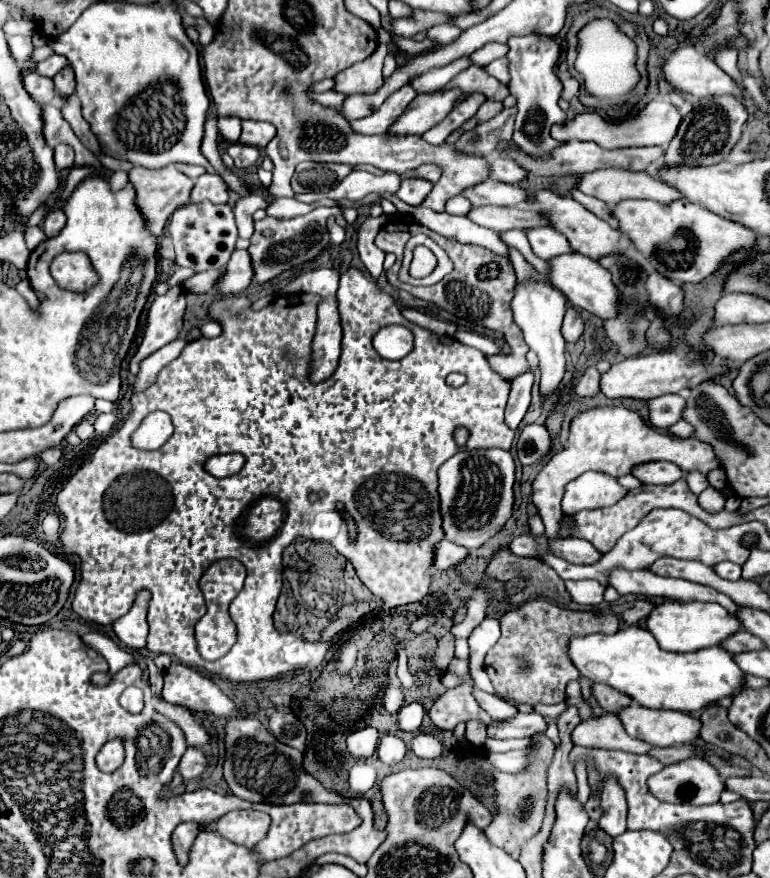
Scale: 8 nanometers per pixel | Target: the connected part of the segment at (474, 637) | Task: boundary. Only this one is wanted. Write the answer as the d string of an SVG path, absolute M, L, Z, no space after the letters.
M486 617L486 619L484 619L484 621L482 621L482 623L480 623L480 625L478 625L478 627L476 627L476 629L474 629L474 631L472 631L472 635L470 635L470 637L468 637L468 647L470 647L470 669L472 669L472 679L474 679L474 683L476 683L476 685L478 685L478 687L480 687L480 689L482 689L482 691L488 691L488 693L492 693L493 695L496 695L496 696L500 697L501 699L504 699L504 701L514 705L516 707L516 709L522 713L531 713L533 711L531 705L516 705L512 700L498 695L494 691L494 689L492 689L492 685L490 685L490 679L488 679L488 675L486 675L486 671L484 671L484 657L486 657L486 653L488 653L488 649L490 649L490 647L492 647L492 645L494 645L494 643L496 643L496 641L498 641L498 637L500 637L500 623L498 623L498 619L494 619L494 617Z

